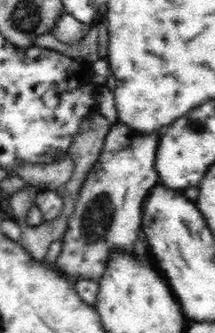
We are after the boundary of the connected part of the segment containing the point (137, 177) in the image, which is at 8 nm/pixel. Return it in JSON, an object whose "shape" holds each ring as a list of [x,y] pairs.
{"shape":[[[113,124],[104,137],[104,144],[96,161],[86,173],[75,209],[67,219],[67,229],[61,240],[62,249],[55,268],[63,270],[73,280],[93,278],[98,283],[104,272],[105,255],[112,246],[130,250],[142,227],[142,205],[148,191],[158,181],[155,157],[160,130],[139,134],[127,124]]]}

